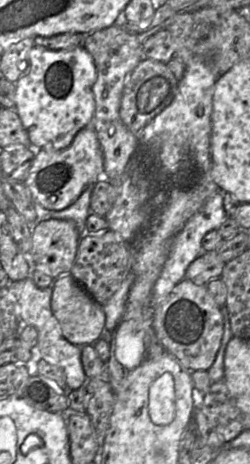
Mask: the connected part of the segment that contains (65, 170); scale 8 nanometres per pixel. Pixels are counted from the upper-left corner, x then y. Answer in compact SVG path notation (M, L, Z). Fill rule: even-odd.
M91 126L81 129L72 143L64 150L39 149L24 185L29 189L35 204L49 211L59 211L74 203L84 189L99 181L106 182L103 153L97 135Z

